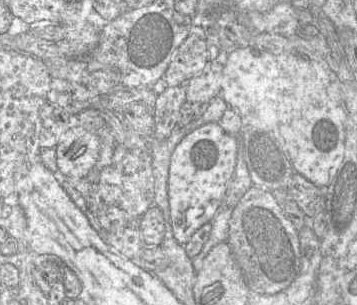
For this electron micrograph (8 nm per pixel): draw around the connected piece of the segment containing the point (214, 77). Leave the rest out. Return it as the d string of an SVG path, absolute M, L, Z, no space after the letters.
M208 61L202 71L184 85L186 102L208 104L214 97L220 96L222 70L222 64L216 61Z

